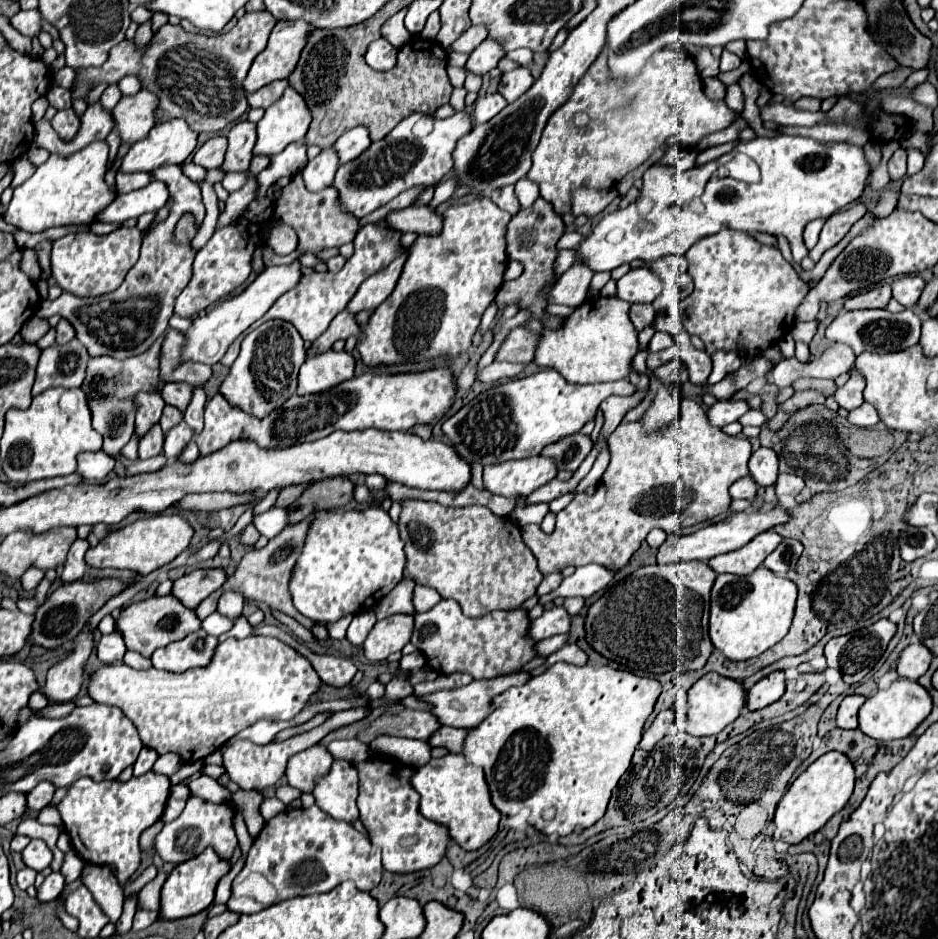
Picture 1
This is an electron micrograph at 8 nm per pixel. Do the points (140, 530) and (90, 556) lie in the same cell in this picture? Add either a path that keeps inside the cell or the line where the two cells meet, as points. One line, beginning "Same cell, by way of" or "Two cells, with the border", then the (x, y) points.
Same cell, by way of (117, 551)

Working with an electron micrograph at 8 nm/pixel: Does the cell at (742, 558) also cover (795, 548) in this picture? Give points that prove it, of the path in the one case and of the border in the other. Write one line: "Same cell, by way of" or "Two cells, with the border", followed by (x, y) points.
Two cells, with the border (762, 566), (763, 561), (765, 561), (765, 559), (777, 548), (777, 545), (779, 545), (779, 543), (781, 543), (781, 541), (784, 538)

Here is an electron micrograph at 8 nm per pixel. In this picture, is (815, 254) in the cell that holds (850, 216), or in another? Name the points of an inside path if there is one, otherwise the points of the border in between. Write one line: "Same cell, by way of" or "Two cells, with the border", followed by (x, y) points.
Same cell, by way of (833, 227)

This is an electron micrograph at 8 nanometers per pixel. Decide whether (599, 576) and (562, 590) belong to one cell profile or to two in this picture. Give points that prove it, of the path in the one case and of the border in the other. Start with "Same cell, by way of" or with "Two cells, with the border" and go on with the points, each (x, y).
Same cell, by way of (569, 585)

